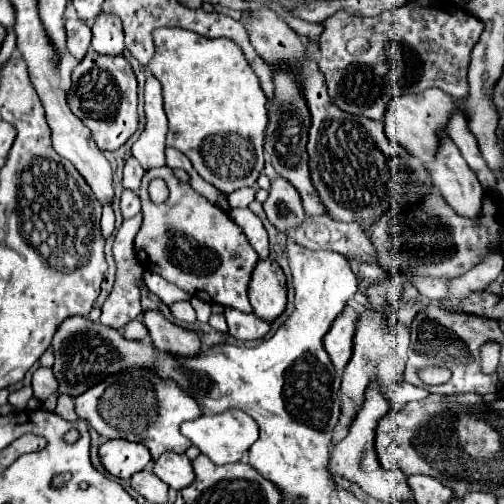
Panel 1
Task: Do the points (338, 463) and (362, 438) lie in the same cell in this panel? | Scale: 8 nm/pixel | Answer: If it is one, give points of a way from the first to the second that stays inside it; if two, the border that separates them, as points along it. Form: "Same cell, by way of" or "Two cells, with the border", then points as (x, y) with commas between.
Same cell, by way of (349, 451)

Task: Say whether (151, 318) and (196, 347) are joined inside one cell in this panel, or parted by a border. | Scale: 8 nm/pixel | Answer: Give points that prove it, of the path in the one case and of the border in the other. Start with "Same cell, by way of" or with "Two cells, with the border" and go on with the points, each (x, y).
Same cell, by way of (174, 332)

